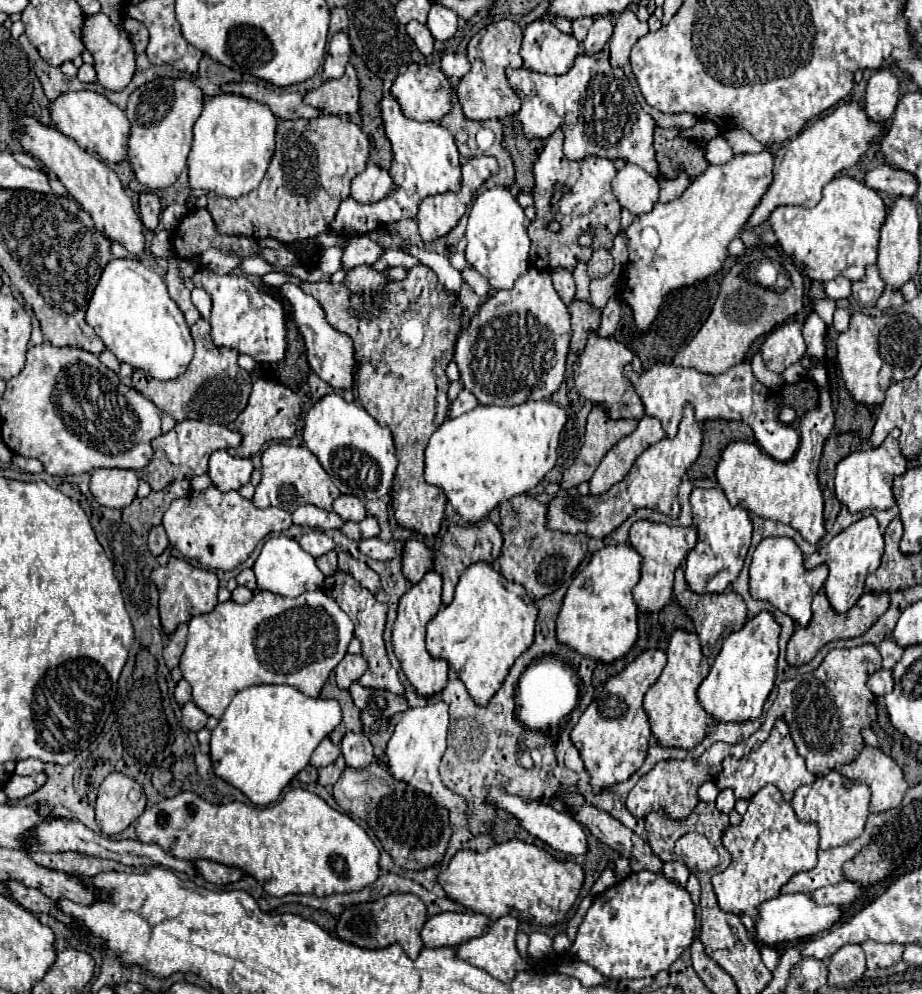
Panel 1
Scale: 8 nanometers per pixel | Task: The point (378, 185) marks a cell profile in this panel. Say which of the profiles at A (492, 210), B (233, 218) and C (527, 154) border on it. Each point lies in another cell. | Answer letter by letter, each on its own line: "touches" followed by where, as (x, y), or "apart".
A: apart
B: touches (356, 175)
C: apart

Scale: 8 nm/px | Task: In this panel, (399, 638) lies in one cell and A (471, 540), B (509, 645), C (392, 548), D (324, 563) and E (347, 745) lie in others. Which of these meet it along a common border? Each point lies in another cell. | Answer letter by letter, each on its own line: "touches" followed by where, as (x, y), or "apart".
A: touches (441, 582)
B: touches (425, 641)
C: apart
D: apart
E: apart

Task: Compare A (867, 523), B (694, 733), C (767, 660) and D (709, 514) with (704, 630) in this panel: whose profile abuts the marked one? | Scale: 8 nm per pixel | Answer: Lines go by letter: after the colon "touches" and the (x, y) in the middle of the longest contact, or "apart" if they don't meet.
A: apart
B: touches (701, 647)
C: touches (726, 638)
D: touches (696, 591)

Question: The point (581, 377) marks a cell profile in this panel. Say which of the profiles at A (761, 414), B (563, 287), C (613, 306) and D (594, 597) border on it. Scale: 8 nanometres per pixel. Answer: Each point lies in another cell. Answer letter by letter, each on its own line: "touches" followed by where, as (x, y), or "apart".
A: touches (632, 383)
B: apart
C: touches (603, 336)
D: apart

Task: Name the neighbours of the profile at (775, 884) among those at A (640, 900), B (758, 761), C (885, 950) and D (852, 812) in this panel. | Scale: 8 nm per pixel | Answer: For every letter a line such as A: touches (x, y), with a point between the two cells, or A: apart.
A: apart
B: touches (776, 787)
C: apart
D: touches (807, 821)

